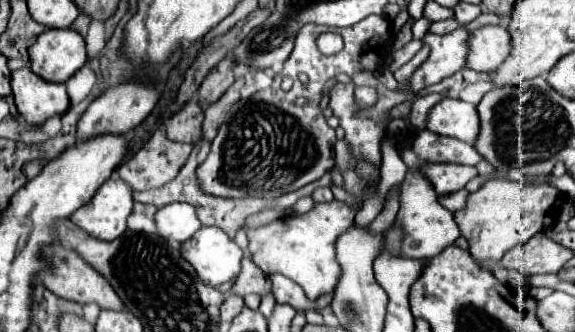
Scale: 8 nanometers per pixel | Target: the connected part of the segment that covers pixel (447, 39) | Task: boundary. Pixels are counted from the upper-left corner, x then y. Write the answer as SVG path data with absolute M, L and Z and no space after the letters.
M456 29L448 35L436 35L428 31L422 43L430 47L430 55L410 75L408 79L410 91L416 95L424 87L430 87L462 69L466 65L466 39L468 39L466 29Z

